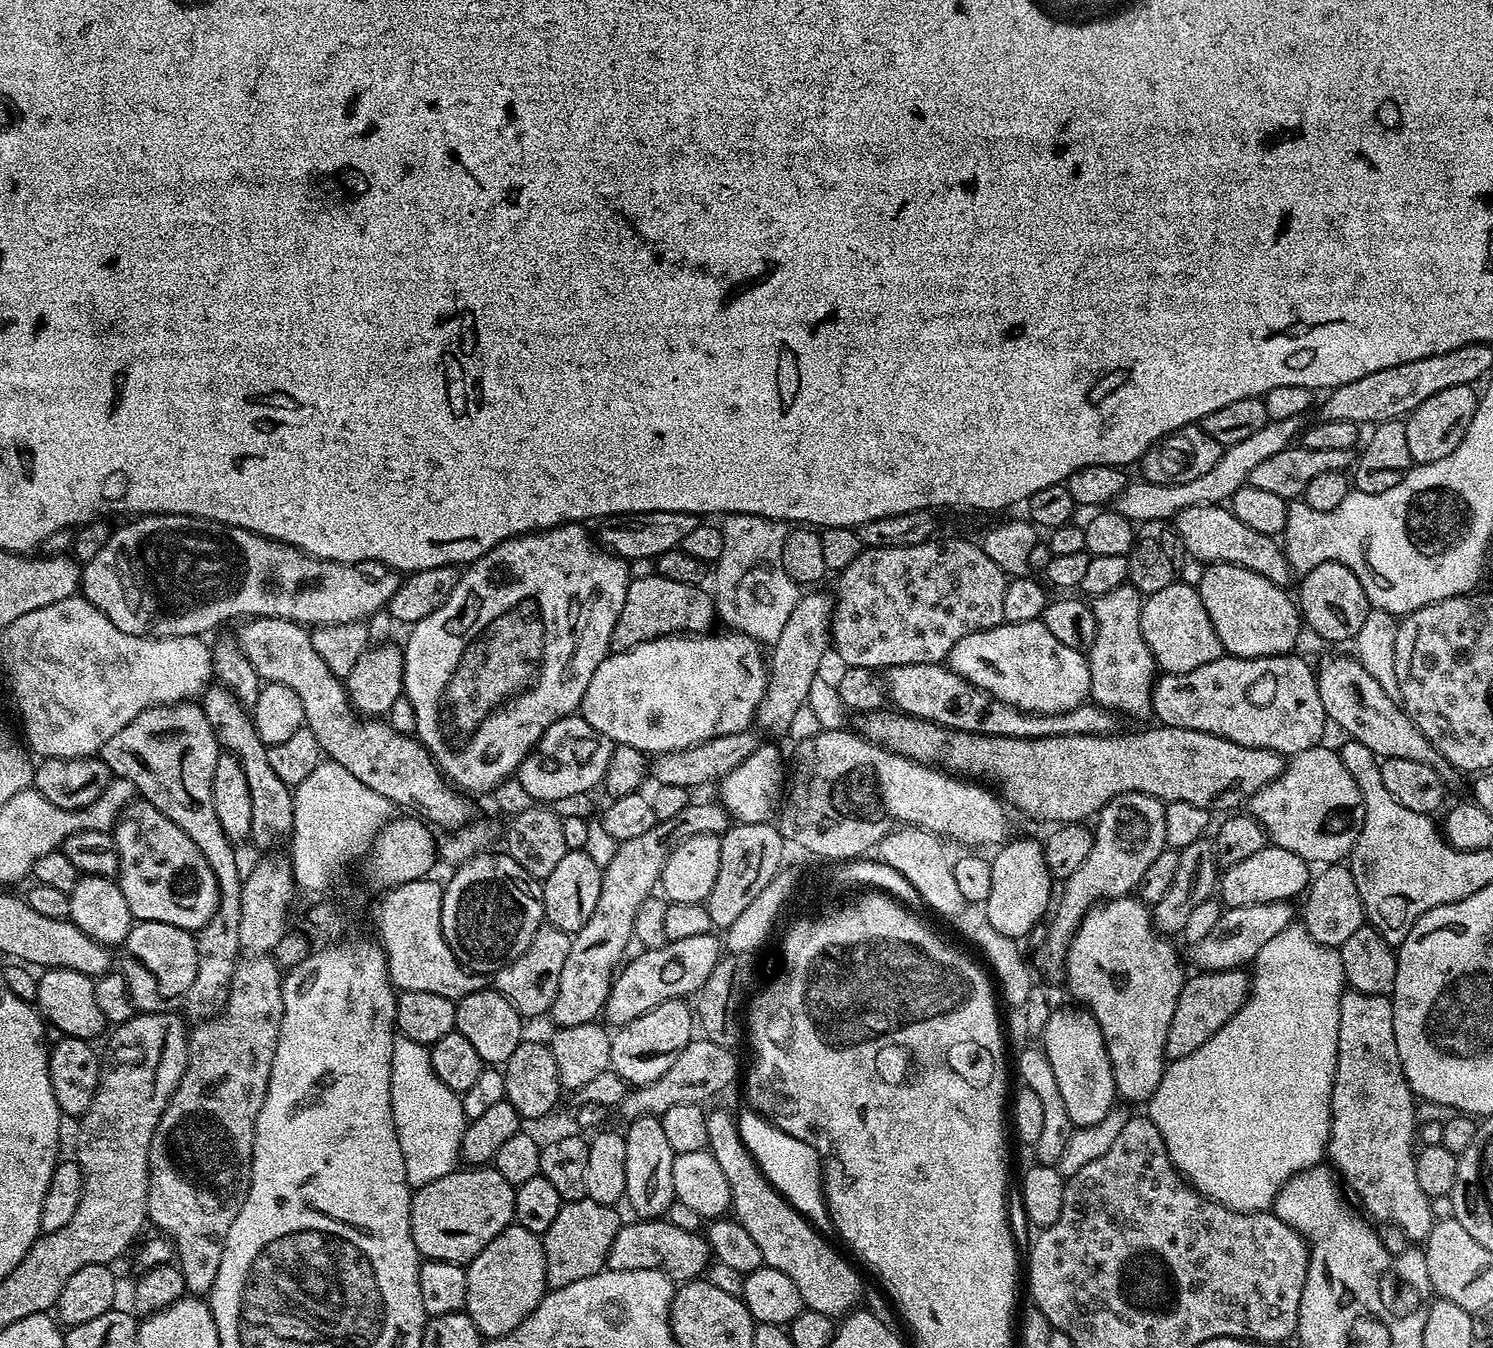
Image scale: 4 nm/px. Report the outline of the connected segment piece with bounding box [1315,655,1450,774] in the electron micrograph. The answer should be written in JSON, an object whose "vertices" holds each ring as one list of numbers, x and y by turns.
{"vertices":[[1351,655,1326,657,1315,673,1324,715,1345,732,1345,737,1362,742,1362,746,1370,746,1378,758,1410,758,1410,762,1426,762,1442,774,1449,771,1450,765,1437,754,1436,747,1424,737,1422,730,1418,730,1403,707,1374,682]]}

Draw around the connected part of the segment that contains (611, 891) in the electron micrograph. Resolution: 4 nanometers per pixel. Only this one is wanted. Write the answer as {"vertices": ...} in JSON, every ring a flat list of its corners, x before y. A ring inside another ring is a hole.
{"vertices":[[716,800,695,801,690,802,674,818,657,822,653,828,646,830,646,834,638,834,638,838,622,840,615,845,616,853,609,858,608,865,603,865,600,874,602,890,598,894,598,906,594,906,594,914,590,914,586,926,572,936,570,954,562,965,562,978,558,978,560,989,550,1009,553,1025,565,1028,591,1024,603,1013,613,979,625,959,624,951,628,943,631,945,634,940,634,914,638,912,638,906,642,906,642,902,657,891,664,863,674,847,674,841,698,834,720,836,729,827,730,817,723,804]]}

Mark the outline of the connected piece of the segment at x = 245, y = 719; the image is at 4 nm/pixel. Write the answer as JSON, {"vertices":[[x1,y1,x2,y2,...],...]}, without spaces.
{"vertices":[[220,682,204,689,202,707,206,714,206,722,210,722,210,730,214,730,216,741,219,742,221,749,231,752,238,758,242,766,242,774,246,776,246,787,250,790,251,843,256,843,260,848,272,848,279,840,287,841,291,837,294,822,293,789,286,782,282,782,282,778,278,778,274,770,270,770,268,745,256,735,251,715,232,695,230,689]]}

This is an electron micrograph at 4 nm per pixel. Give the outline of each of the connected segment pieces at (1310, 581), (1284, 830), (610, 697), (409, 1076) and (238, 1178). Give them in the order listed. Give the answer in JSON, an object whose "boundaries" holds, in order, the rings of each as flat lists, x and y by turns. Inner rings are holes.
{"boundaries":[[[1322,562,1322,566,1314,566,1314,570,1303,573,1298,595,1298,611,1303,623,1308,624,1324,640,1355,641,1358,629,1370,610,1366,590,1362,590,1362,582,1354,578,1354,570,1346,570,1338,562]],[[1317,746,1310,750,1302,750,1297,756,1287,761,1284,773,1274,782,1258,790,1246,802,1247,811,1264,828,1269,841,1282,850,1290,850,1298,854,1309,866,1327,866,1338,864,1349,859,1352,846,1356,842,1356,832,1324,832,1324,823,1331,818,1331,812,1352,812,1361,807,1362,797,1358,790,1358,782,1350,778,1350,770,1342,766,1342,758,1335,747]],[[735,630,723,631,718,633,717,636,712,636,713,634,673,634,663,636,657,640,642,642,638,646,631,648,629,652,612,652,598,666,598,670,594,670,594,678,590,678,590,686,586,686,586,694,580,703,579,715,583,716,586,722,590,722,590,726,594,726,594,730,598,730,600,736,610,738,613,745,625,744,626,746,634,746,645,754,681,752,690,746,698,746,702,742,718,738,722,734,749,731,757,719,760,703,767,694,770,668,766,663,766,652,759,640,750,638,744,632]],[[397,1035,390,1062,390,1102,409,1185,421,1188,453,1172,456,1160,461,1159,460,1145,464,1143,464,1101,461,1093,450,1090,434,1074,429,1045]],[[271,955,249,956,237,963,228,987,228,997,219,1016,201,1020,191,1029,188,1065,170,1098,154,1138,150,1142,148,1163,148,1220,176,1248,175,1263,184,1279,184,1287,193,1297,204,1298,218,1278,222,1250,238,1210,252,1185,252,1147,258,1110,266,1098,274,1050,282,1026,281,969,276,969]]]}

